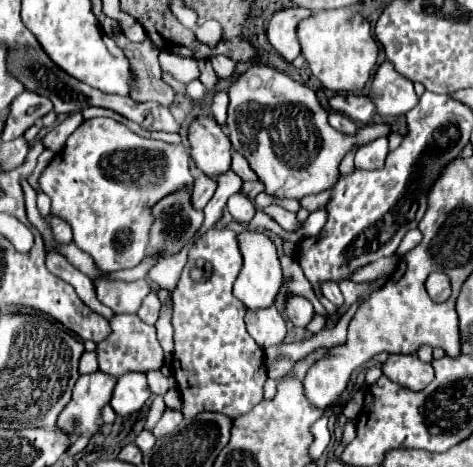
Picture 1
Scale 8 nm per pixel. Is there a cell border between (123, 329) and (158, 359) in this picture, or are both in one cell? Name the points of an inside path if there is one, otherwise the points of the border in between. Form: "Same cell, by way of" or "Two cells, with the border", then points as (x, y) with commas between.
Same cell, by way of (141, 344)

